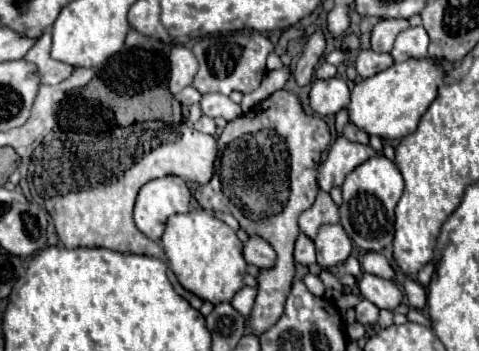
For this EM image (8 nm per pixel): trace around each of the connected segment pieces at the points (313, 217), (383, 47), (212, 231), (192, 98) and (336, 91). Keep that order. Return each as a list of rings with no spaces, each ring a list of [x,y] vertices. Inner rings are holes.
[[[318,188],[318,194],[316,194],[314,204],[306,212],[302,212],[302,216],[300,216],[298,222],[300,222],[300,230],[306,236],[314,238],[316,232],[318,232],[318,228],[322,224],[334,224],[338,220],[340,220],[338,206],[334,204],[334,200],[330,198],[328,192],[324,192],[322,188]]]
[[[382,18],[374,30],[372,30],[372,50],[376,52],[390,52],[394,46],[396,36],[406,30],[410,24],[404,18],[398,20],[390,20],[390,18]]]
[[[204,210],[170,216],[162,234],[162,246],[178,282],[204,302],[232,302],[234,294],[244,286],[242,276],[246,272],[246,260],[240,252],[242,242],[228,224],[216,220]]]
[[[188,86],[188,88],[184,88],[180,94],[176,94],[176,100],[180,100],[180,104],[194,104],[194,102],[200,100],[200,94],[198,94],[196,88]]]
[[[340,78],[316,80],[308,94],[308,102],[310,108],[320,116],[336,114],[340,108],[344,108],[350,102],[348,84]]]

